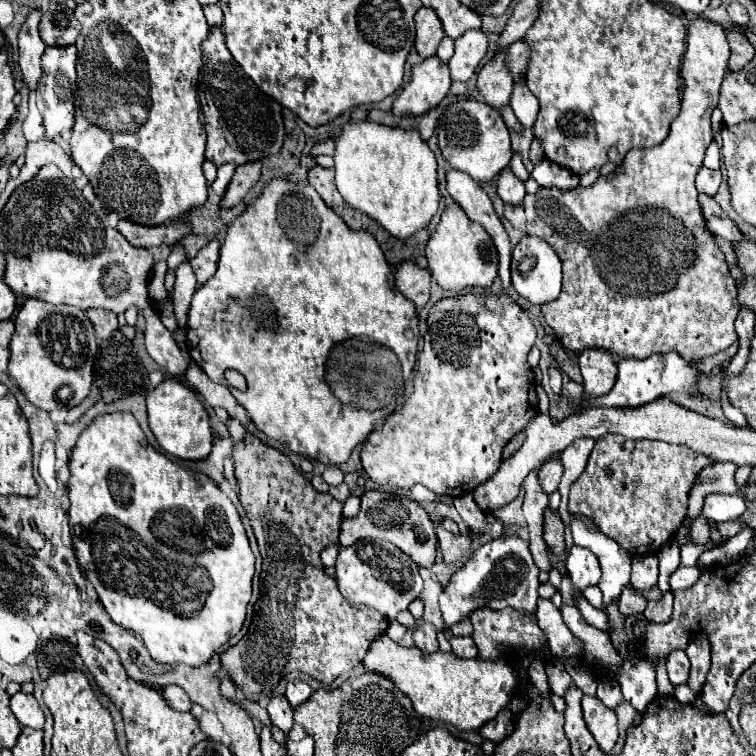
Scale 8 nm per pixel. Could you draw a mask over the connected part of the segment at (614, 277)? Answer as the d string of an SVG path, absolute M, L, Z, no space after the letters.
M694 18L688 26L688 40L686 40L686 52L684 52L684 60L682 60L682 68L680 68L680 76L682 76L682 106L678 116L672 120L670 126L670 134L668 138L654 148L646 148L646 150L630 150L624 158L624 162L616 168L616 172L612 172L610 176L600 176L592 186L588 188L572 188L572 190L560 190L560 188L540 188L536 194L526 194L524 202L520 206L504 206L504 218L518 230L522 230L524 234L530 236L540 236L544 238L560 256L562 260L562 268L564 268L564 282L562 282L562 292L556 300L546 302L542 306L542 316L546 318L548 326L556 332L558 340L570 348L570 350L586 350L586 348L602 348L608 350L612 354L616 354L618 358L648 358L652 354L660 354L660 352L668 352L668 350L676 350L680 354L684 354L684 358L692 358L692 360L704 360L706 356L712 356L728 346L732 346L738 340L738 334L734 330L734 320L740 308L738 302L738 292L736 286L728 274L728 266L724 260L724 254L720 252L720 248L714 242L712 232L708 230L704 216L702 216L702 208L698 204L698 192L694 188L694 178L702 166L702 158L706 148L712 142L712 124L710 124L710 116L714 112L714 108L718 106L718 92L720 92L720 84L724 80L724 74L728 72L728 56L730 56L730 48L728 48L728 40L726 40L726 32L720 24L706 20L706 18Z

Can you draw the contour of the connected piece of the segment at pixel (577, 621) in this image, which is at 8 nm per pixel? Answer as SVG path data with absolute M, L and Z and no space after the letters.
M562 606L562 618L566 626L572 630L572 634L584 642L584 662L586 664L600 664L604 670L610 666L622 664L622 658L616 654L608 632L602 632L582 618L578 608L572 606Z

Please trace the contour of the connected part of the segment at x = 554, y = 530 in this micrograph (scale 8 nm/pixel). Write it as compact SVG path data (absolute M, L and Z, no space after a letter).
M548 507L544 510L544 541L554 554L564 560L564 531L565 526L559 512L551 511Z

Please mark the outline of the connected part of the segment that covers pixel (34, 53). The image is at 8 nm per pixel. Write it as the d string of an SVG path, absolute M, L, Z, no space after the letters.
M32 10L32 14L26 16L24 26L20 28L18 34L18 64L22 68L24 74L24 82L30 86L30 90L36 88L36 82L42 74L42 66L40 66L40 56L46 50L46 44L40 38L38 32L38 22L42 18L42 10Z

